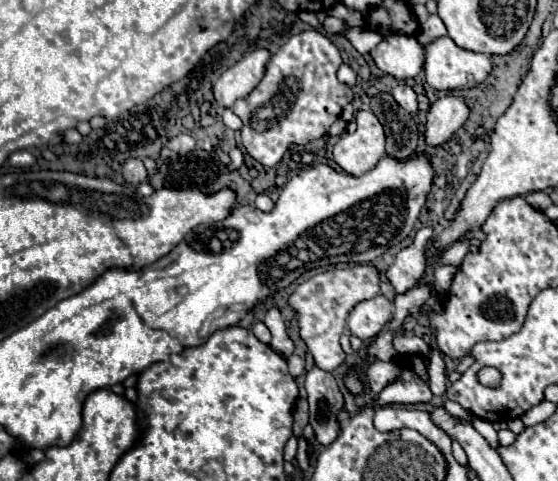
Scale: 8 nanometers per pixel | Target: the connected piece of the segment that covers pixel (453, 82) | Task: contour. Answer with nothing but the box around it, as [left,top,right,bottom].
[423,37,491,91]

